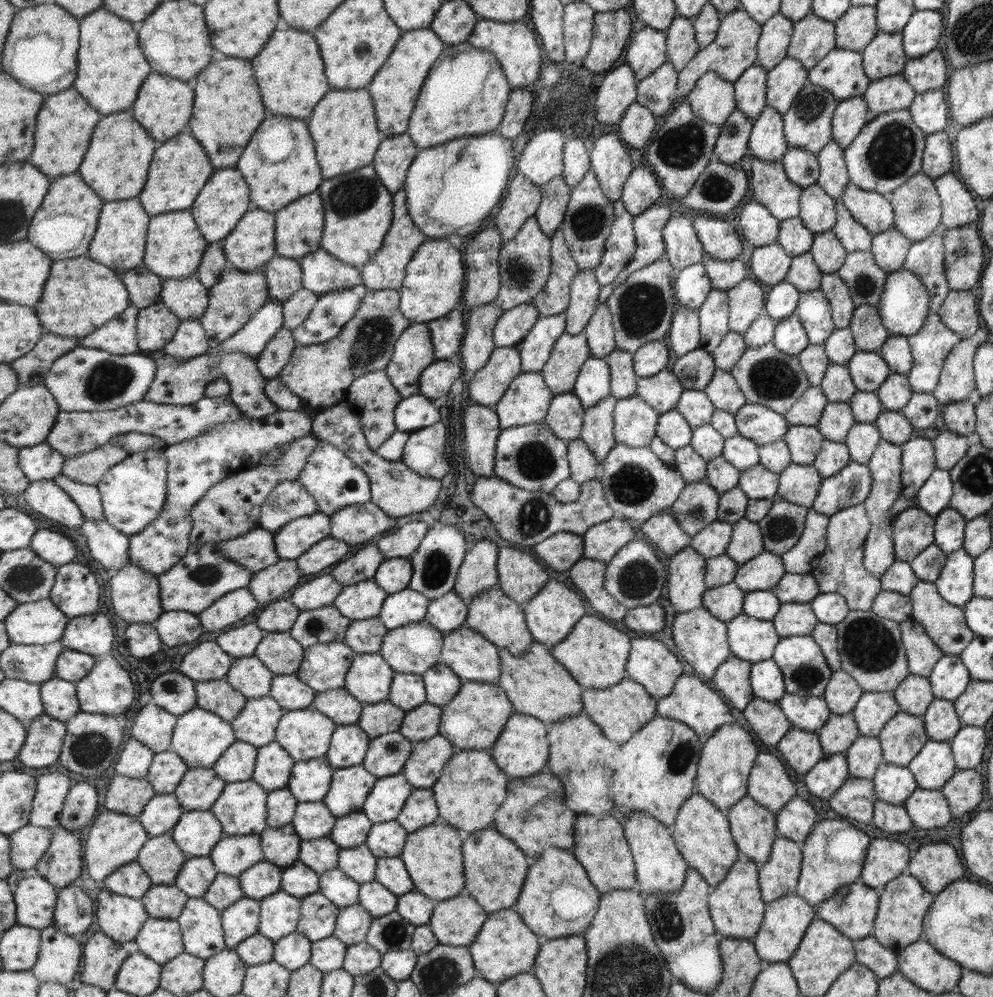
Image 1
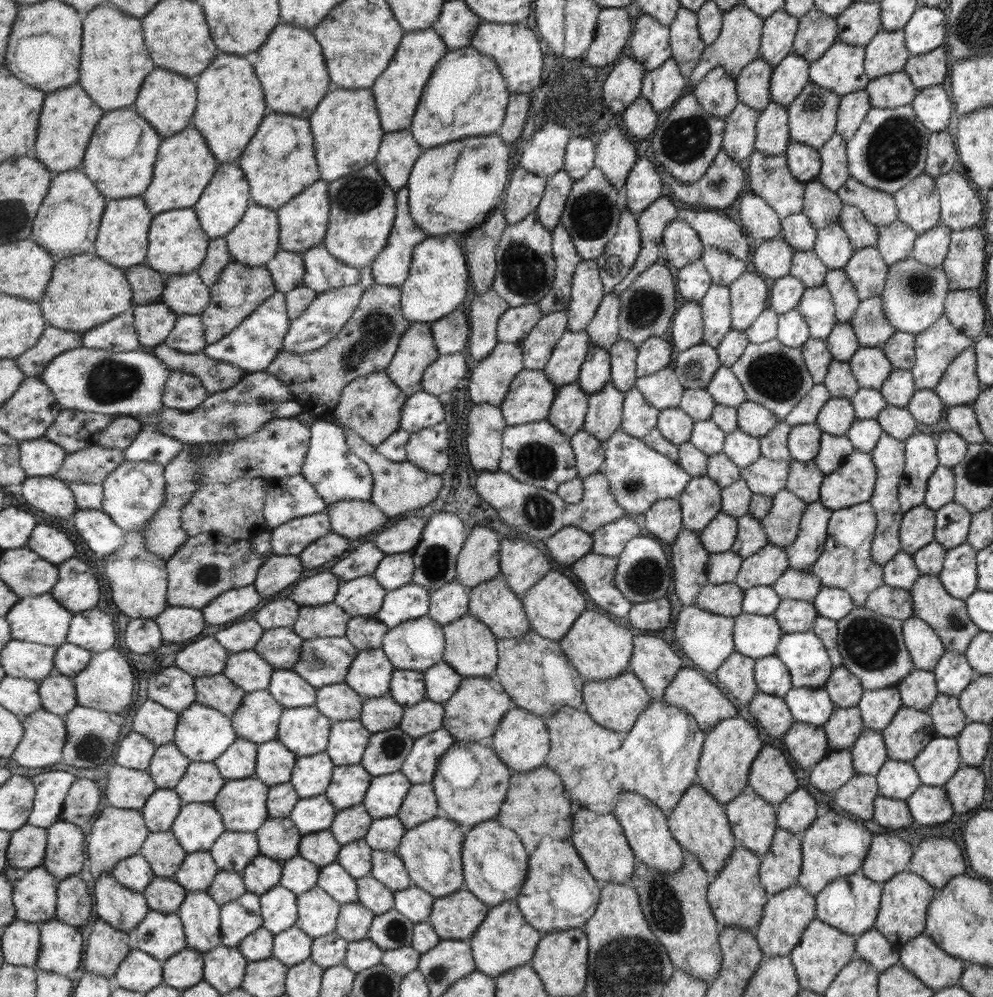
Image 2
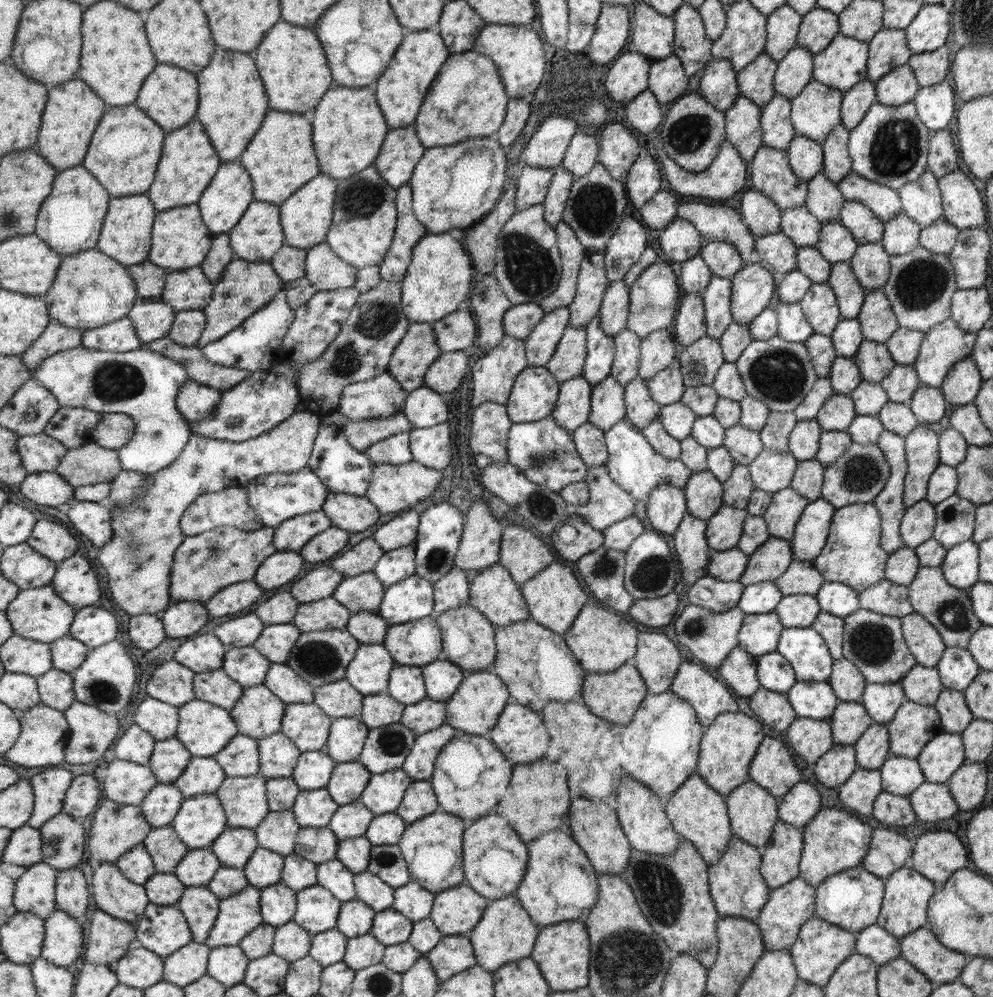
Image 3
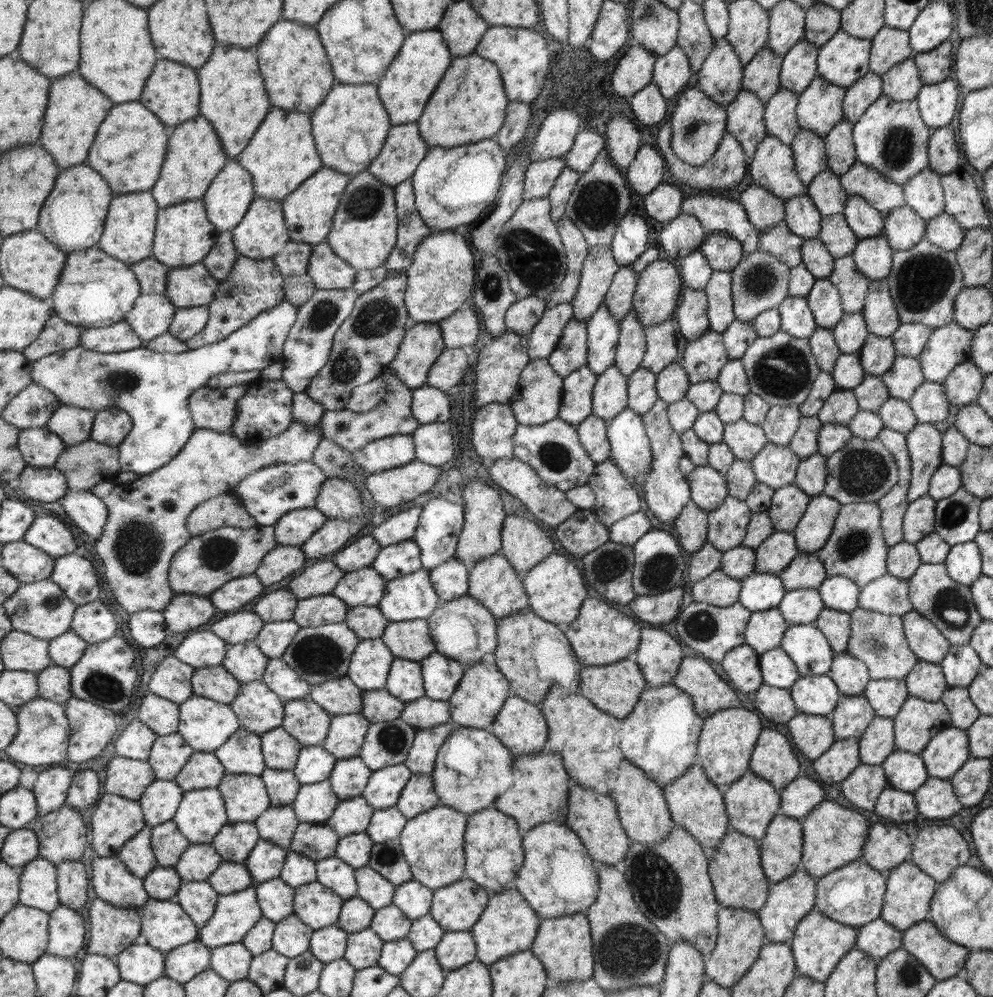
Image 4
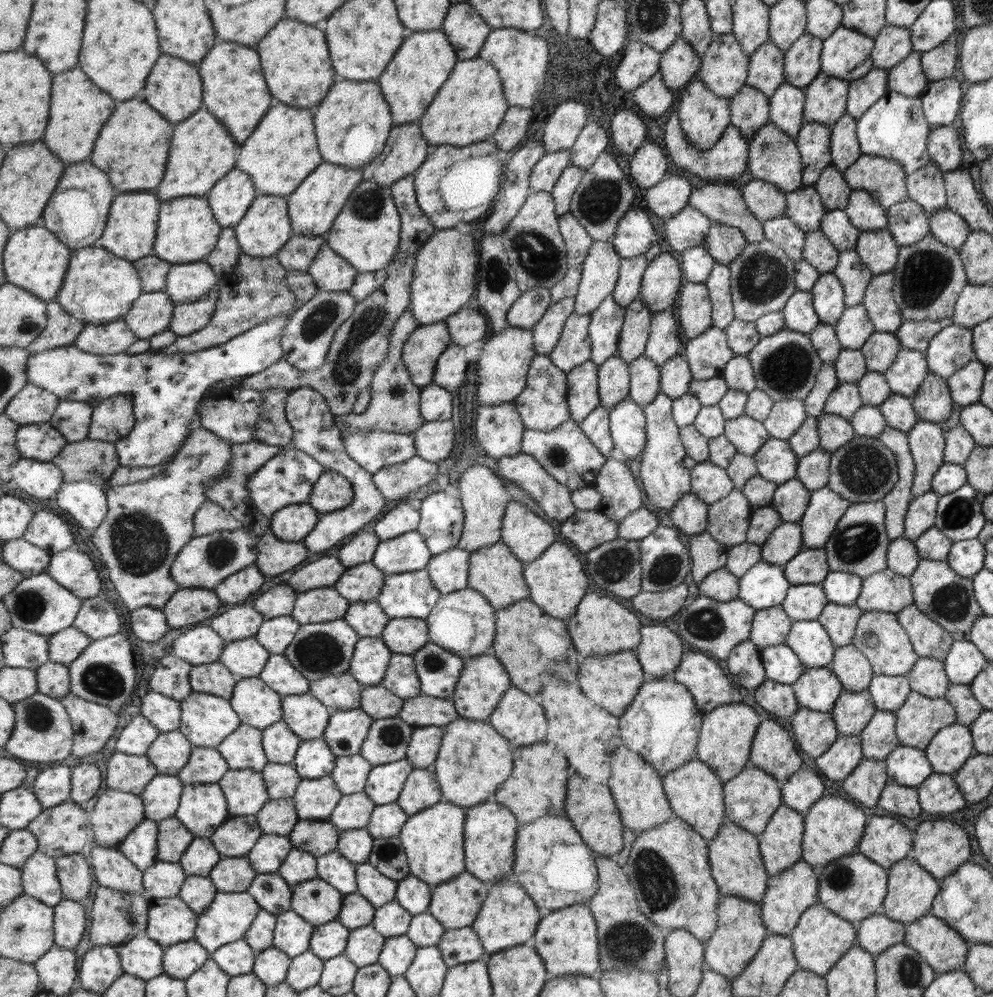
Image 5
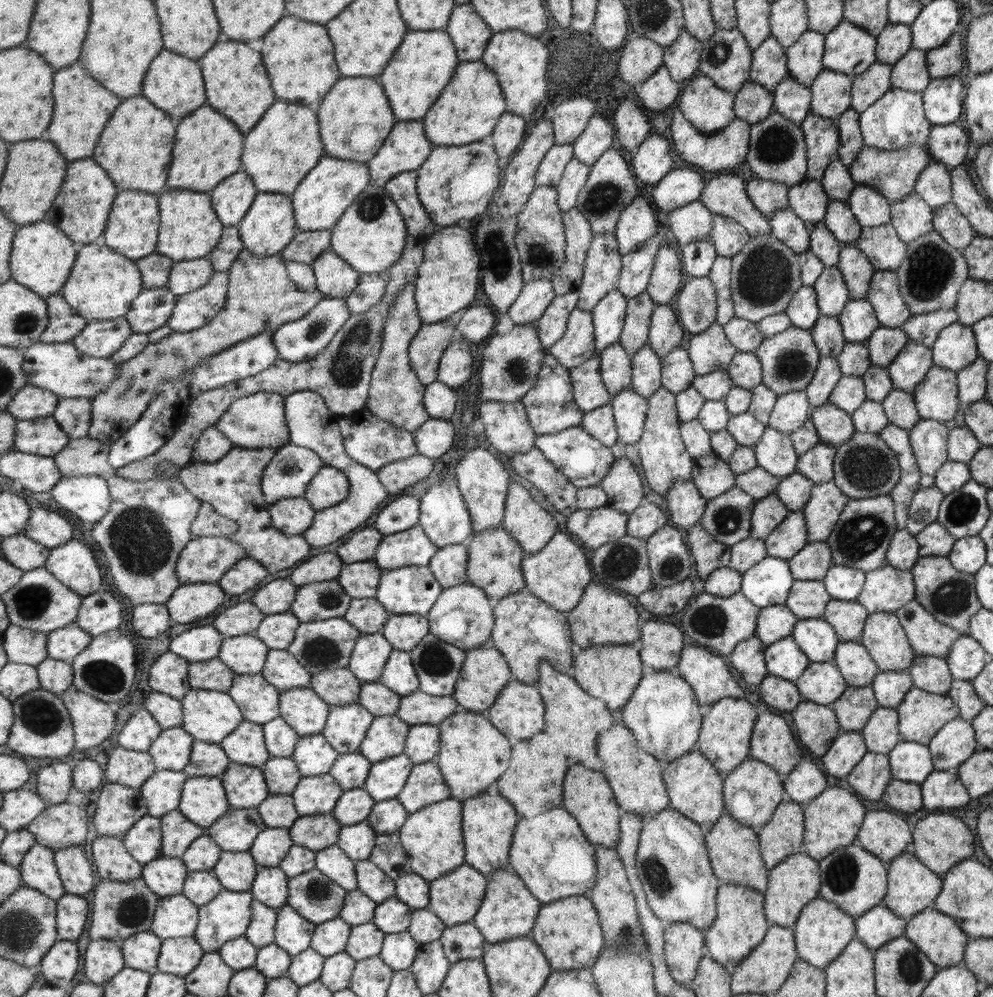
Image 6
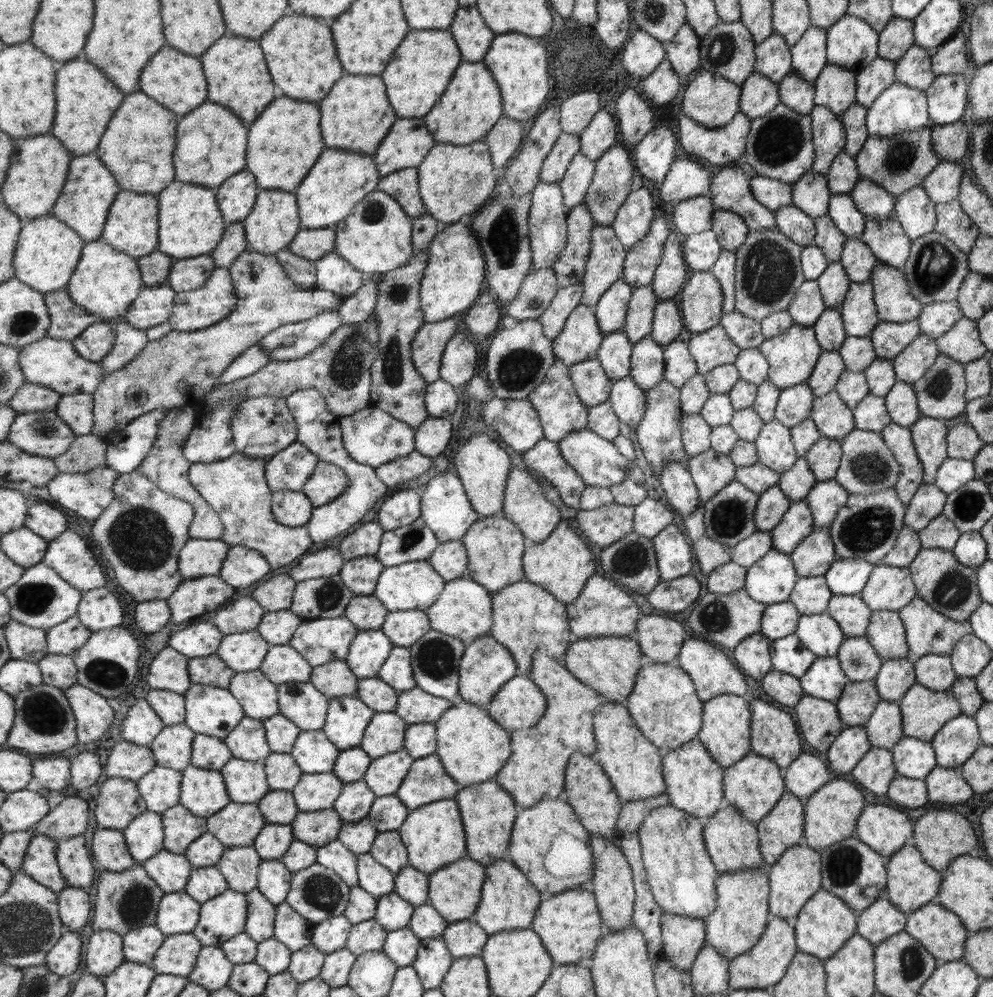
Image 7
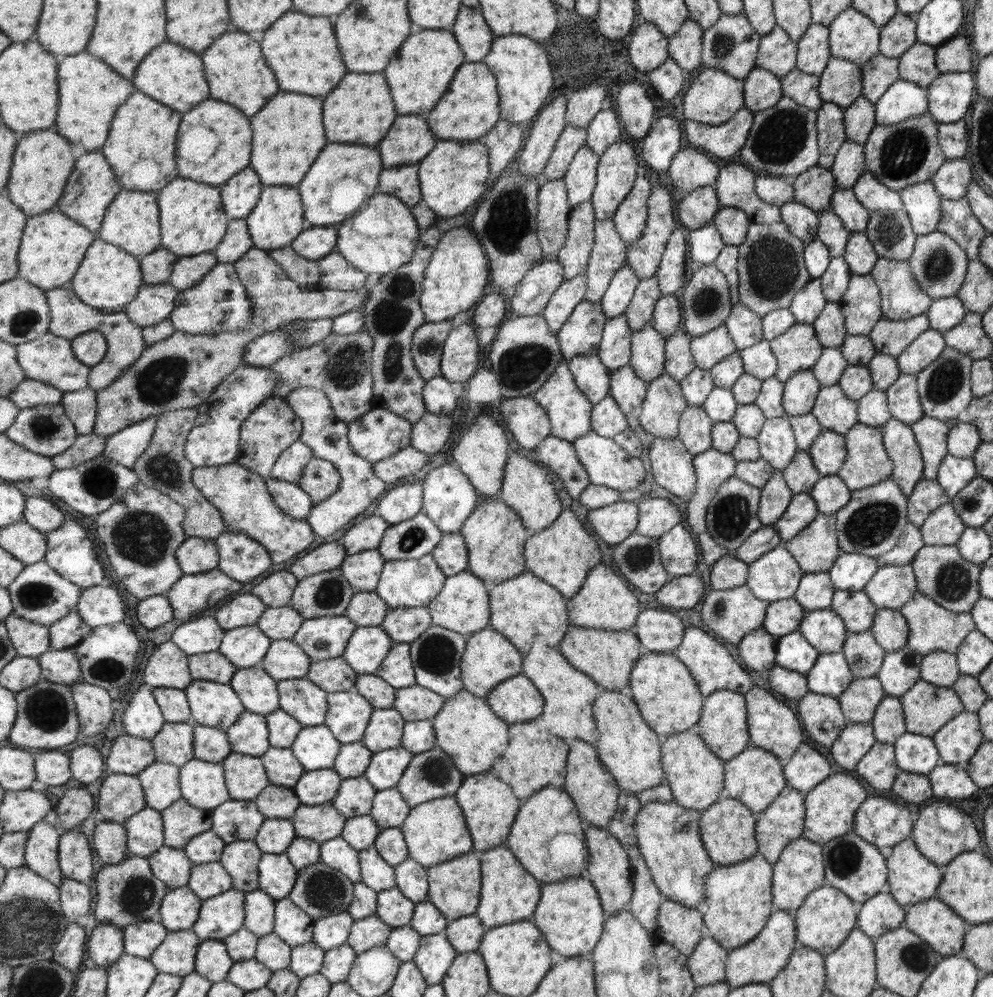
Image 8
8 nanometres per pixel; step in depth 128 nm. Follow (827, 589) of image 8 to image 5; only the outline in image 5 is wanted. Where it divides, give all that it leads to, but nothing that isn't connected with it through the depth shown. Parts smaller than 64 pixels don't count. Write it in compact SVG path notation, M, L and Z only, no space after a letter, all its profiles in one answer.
M802 583L789 585L781 601L785 615L793 621L816 621L821 609L828 603L820 584Z

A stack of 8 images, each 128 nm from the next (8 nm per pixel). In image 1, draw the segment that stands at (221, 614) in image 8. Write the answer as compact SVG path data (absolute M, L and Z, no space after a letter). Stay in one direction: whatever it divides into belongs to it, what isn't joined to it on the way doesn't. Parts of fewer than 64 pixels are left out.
M254 622L225 631L216 638L216 641L227 654L234 658L243 658L255 655L257 647L267 634Z

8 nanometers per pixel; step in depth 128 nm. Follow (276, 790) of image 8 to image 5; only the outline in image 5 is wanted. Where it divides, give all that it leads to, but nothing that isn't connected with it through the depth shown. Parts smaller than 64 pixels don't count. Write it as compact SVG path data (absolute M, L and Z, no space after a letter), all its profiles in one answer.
M294 797L277 800L270 798L257 817L264 834L278 834L279 836L290 836L301 819Z

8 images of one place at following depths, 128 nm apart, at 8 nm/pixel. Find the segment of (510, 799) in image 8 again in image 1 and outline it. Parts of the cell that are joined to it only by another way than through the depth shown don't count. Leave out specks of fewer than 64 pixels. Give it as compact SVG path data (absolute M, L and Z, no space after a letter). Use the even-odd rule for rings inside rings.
M495 830L475 832L464 842L464 865L466 874L466 892L484 906L489 913L513 908L521 896L528 877L532 861L513 840L505 838ZM495 870L505 870L507 878L499 882Z

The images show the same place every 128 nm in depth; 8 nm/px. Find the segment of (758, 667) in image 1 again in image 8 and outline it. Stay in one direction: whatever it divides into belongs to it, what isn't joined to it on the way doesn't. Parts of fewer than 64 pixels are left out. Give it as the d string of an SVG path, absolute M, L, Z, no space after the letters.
M797 630L775 638L774 664L805 675L813 666L818 652Z

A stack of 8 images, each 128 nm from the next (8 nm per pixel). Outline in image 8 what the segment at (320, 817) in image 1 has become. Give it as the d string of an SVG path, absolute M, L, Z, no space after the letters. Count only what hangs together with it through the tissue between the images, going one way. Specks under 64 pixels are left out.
M334 768L306 771L293 789L302 804L317 806L332 802L340 792L343 780Z

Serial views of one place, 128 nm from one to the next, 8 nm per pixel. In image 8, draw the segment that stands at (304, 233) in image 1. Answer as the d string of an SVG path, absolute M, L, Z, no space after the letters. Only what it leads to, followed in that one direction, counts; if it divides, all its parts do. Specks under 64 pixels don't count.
M348 143L329 144L321 152L321 158L317 158L317 162L313 163L312 169L297 186L305 205L304 213L308 226L339 226L344 221L343 214L333 212L330 206L331 190L338 180L354 178L364 182L368 186L368 195L371 199L379 192L380 176L384 169L384 161L377 147L349 145Z

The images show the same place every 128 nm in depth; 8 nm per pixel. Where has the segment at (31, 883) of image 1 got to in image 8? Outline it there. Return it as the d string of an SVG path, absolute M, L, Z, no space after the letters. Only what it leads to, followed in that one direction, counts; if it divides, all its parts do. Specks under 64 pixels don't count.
M48 818L30 830L26 846L26 866L57 886L64 882L65 877L60 867L61 835L53 825L53 819Z

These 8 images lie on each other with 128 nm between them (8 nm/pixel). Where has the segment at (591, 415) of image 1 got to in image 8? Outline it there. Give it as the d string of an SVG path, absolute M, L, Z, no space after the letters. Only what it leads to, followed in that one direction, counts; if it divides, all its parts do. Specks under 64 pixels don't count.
M626 314L608 319L597 355L610 371L632 361L632 333Z

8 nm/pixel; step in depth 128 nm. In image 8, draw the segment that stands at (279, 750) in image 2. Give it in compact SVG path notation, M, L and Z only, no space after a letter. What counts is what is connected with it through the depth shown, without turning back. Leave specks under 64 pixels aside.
M282 708L266 715L270 730L270 744L277 748L292 748L304 727L292 714Z

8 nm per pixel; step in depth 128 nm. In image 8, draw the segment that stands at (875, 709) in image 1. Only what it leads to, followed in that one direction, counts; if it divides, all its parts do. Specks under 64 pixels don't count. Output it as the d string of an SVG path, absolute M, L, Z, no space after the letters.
M904 646L883 655L878 673L882 691L889 696L900 697L919 679L919 669L923 656Z

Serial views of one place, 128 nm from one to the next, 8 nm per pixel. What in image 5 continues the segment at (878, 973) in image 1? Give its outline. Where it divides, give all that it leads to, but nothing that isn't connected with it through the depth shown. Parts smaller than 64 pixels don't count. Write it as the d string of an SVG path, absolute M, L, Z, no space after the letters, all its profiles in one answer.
M881 913L870 914L856 923L855 944L876 957L888 946L904 939L905 923L895 922Z

